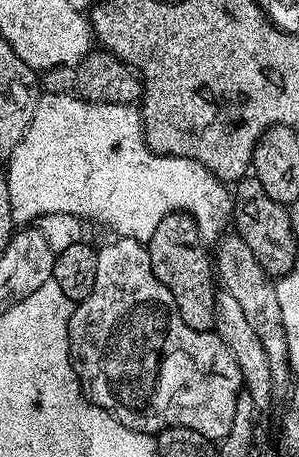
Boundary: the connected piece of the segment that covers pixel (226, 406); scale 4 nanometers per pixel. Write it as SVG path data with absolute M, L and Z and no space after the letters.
M127 237L113 238L113 243L108 243L97 250L97 273L94 276L94 287L85 300L77 302L72 308L72 316L66 324L66 346L68 356L72 358L72 368L80 382L80 388L84 390L88 400L97 403L102 409L106 409L122 425L126 425L135 431L145 433L159 433L167 427L185 427L194 429L194 433L202 433L209 441L219 441L230 433L230 425L234 425L234 409L238 397L242 394L242 380L240 370L226 345L212 331L195 331L182 321L178 309L174 305L174 297L170 297L170 289L154 277L154 269L150 269L150 253L145 244L136 239Z

